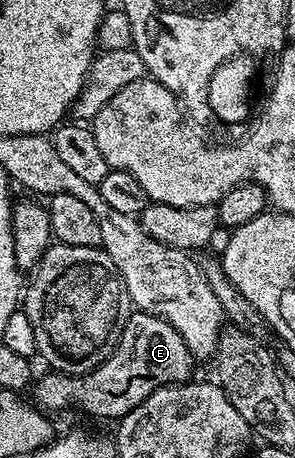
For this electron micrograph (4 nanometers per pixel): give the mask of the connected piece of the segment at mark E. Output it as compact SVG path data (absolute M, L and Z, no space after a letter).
M134 310L126 319L122 336L118 339L118 347L99 368L93 368L91 372L86 372L82 376L67 376L64 372L47 371L47 376L42 376L39 380L37 377L32 388L32 393L34 392L32 400L39 409L50 414L62 412L65 408L79 408L90 416L107 416L111 422L114 422L129 414L136 406L140 406L140 402L144 402L148 394L161 388L187 383L193 377L190 375L194 372L194 364L196 357L188 350L188 346L184 346L184 338L176 334L171 324L164 322L158 316Z

